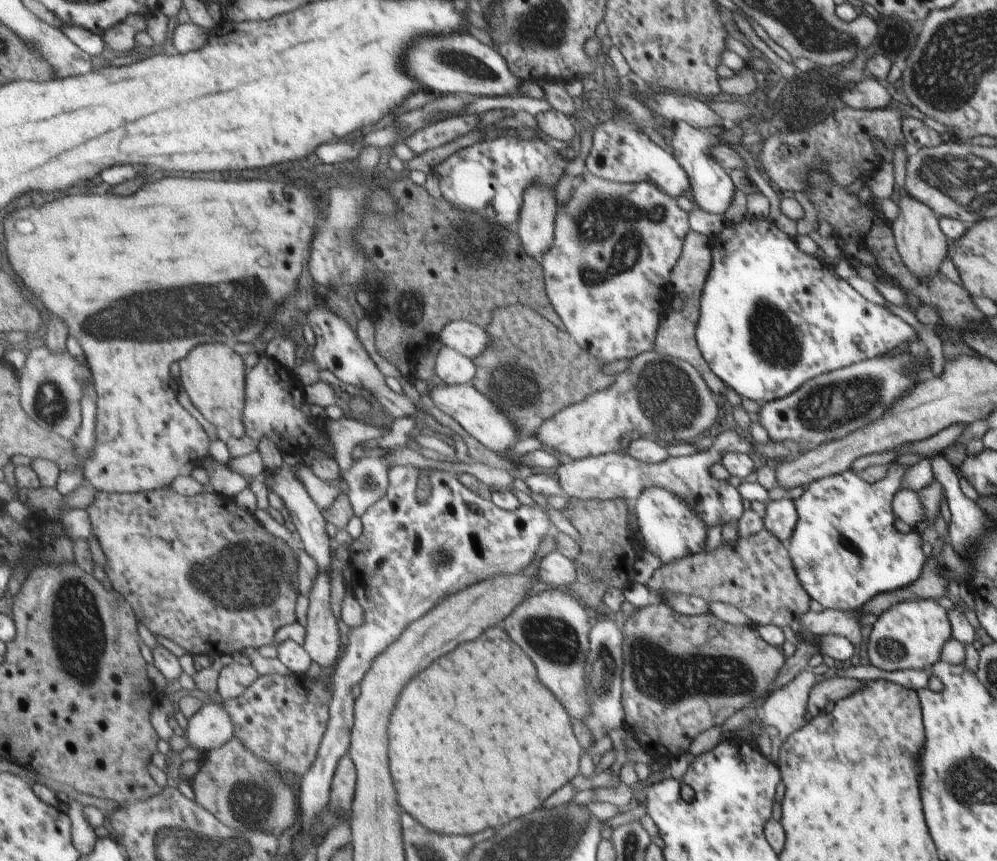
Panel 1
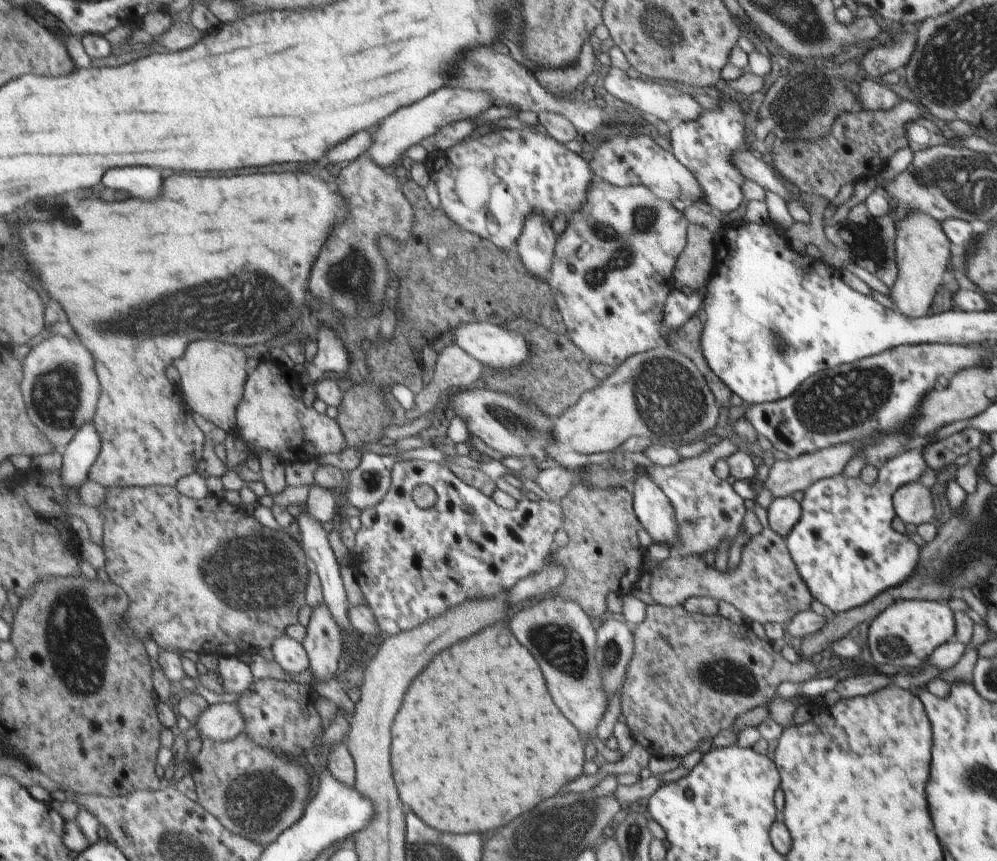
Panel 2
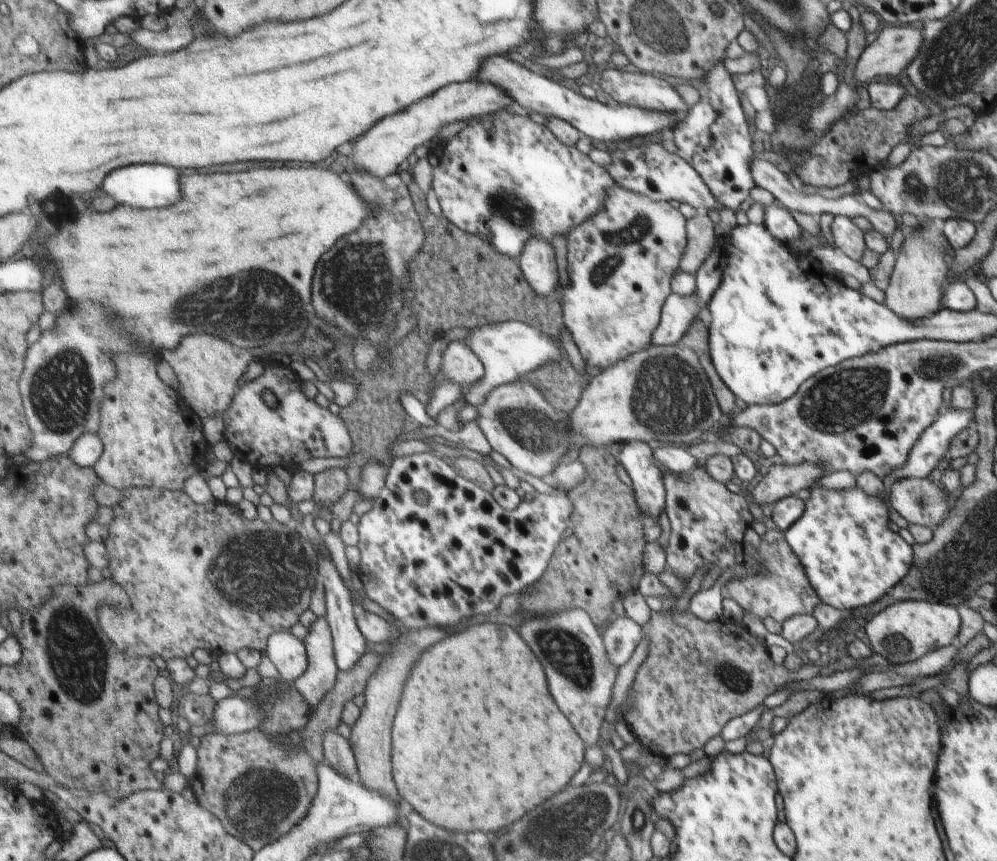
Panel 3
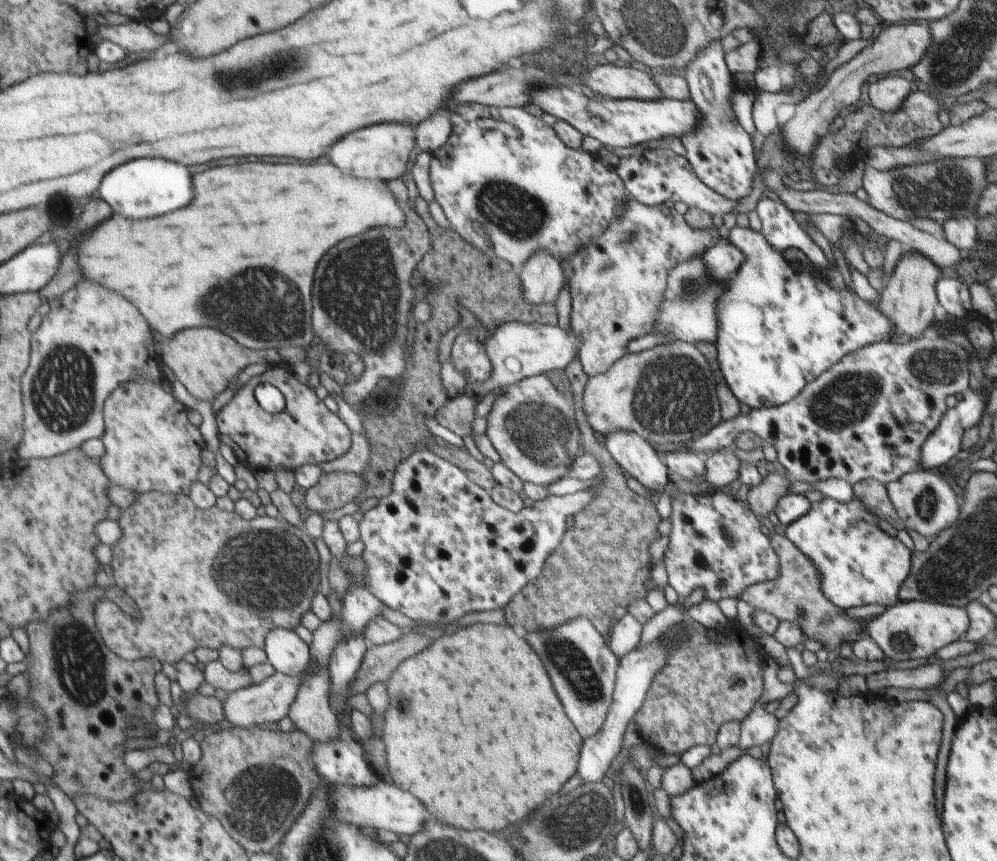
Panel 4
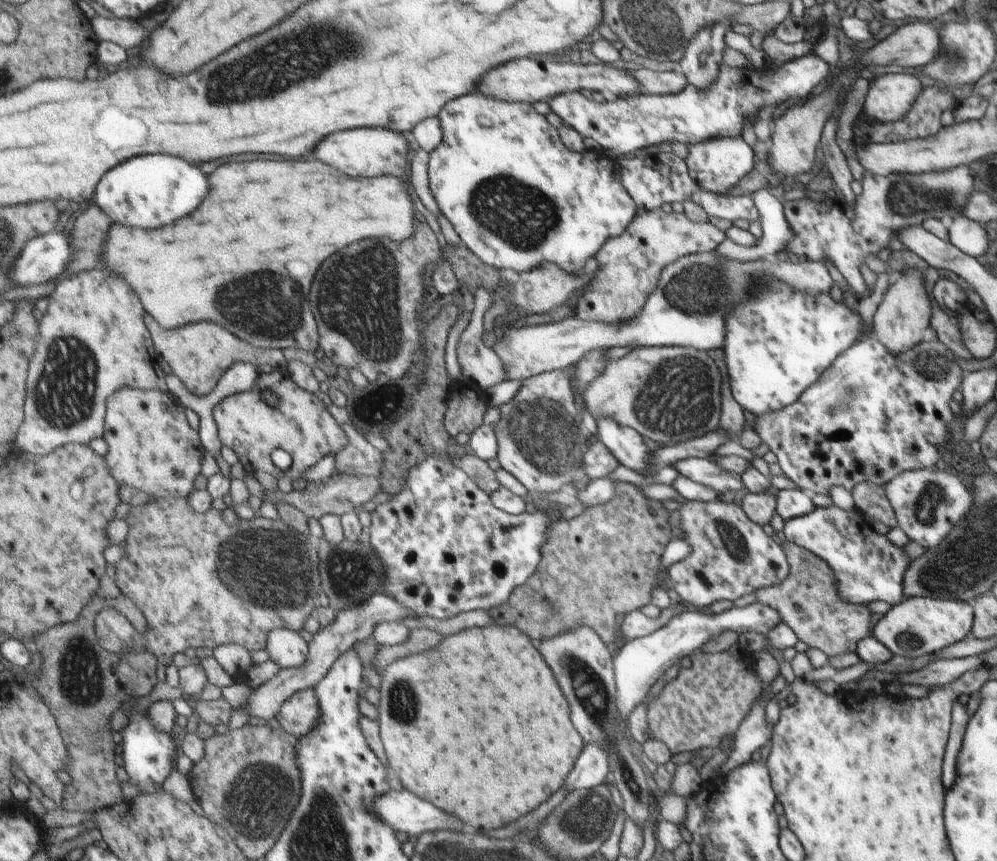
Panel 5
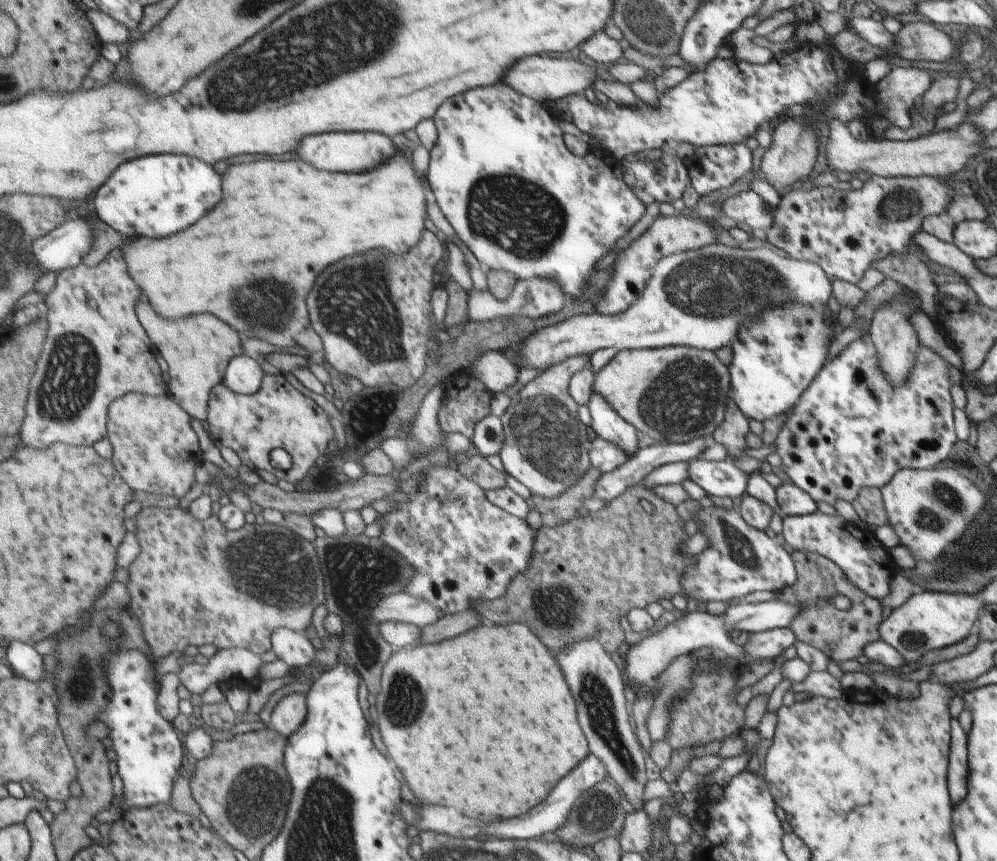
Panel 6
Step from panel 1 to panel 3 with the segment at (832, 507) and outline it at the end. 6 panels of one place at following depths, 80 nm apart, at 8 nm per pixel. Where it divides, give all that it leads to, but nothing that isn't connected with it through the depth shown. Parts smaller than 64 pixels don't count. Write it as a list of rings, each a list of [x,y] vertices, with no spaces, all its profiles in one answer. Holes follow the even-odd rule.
[[[947,409],[940,415],[940,418],[936,422],[932,423],[926,431],[923,432],[921,439],[916,442],[914,448],[908,456],[906,466],[900,467],[898,471],[892,471],[891,475],[886,475],[882,482],[885,486],[885,490],[889,494],[891,492],[891,486],[902,479],[911,478],[926,478],[928,475],[936,473],[937,469],[943,465],[945,458],[945,452],[948,451],[948,447],[953,436],[958,436],[962,430],[970,427],[974,427],[972,422],[975,420],[975,414],[973,411],[962,409]],[[858,485],[852,486],[849,489],[843,490],[829,490],[823,487],[810,488],[810,497],[805,500],[805,509],[802,516],[792,525],[788,530],[785,530],[787,537],[787,543],[791,545],[792,551],[796,553],[800,562],[804,564],[804,572],[806,573],[807,580],[815,589],[820,600],[824,604],[830,604],[838,610],[852,610],[858,607],[867,607],[869,604],[876,603],[884,595],[892,591],[892,588],[898,586],[900,582],[908,574],[910,574],[910,566],[914,566],[915,551],[913,546],[910,546],[908,542],[902,540],[902,536],[898,532],[892,532],[890,526],[888,526],[888,520],[891,517],[891,510],[888,510],[888,504],[886,504],[880,497],[876,495],[869,495],[863,488]]]

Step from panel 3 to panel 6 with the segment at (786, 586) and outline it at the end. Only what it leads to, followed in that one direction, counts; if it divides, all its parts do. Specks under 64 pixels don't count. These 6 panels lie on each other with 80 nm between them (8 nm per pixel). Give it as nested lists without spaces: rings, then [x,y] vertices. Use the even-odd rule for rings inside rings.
[[[793,550],[792,556],[795,559],[796,568],[799,575],[796,577],[795,583],[789,587],[784,587],[777,592],[777,599],[783,603],[793,605],[803,605],[803,609],[792,619],[790,628],[794,632],[795,637],[822,652],[831,660],[839,662],[841,660],[852,660],[863,654],[863,648],[868,643],[880,639],[879,624],[882,620],[882,607],[879,600],[870,598],[866,593],[858,590],[854,584],[848,582],[846,574],[842,572],[830,558],[822,556],[818,553]],[[837,595],[844,595],[850,602],[850,606],[846,610],[836,608],[834,599]]]

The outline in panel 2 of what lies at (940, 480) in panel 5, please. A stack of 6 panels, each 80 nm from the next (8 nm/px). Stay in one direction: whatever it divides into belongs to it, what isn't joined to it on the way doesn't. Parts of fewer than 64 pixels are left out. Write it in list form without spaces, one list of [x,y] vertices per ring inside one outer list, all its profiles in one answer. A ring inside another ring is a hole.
[[[916,481],[905,484],[895,492],[895,509],[898,518],[901,518],[909,529],[914,529],[924,523],[935,522],[930,490]]]

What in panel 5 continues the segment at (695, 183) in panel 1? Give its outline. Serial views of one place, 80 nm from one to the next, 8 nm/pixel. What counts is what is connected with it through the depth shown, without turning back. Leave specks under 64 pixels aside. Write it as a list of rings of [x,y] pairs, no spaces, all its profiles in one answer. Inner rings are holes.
[[[724,22],[706,27],[687,44],[687,54],[680,60],[678,70],[687,78],[688,85],[706,91],[719,79],[724,64],[724,37],[731,30],[730,24]],[[717,136],[715,139],[689,144],[687,147],[688,155],[685,158],[685,163],[689,168],[691,178],[701,187],[713,193],[726,195],[730,188],[736,186],[741,178],[755,168],[754,151],[742,139],[742,136]]]

